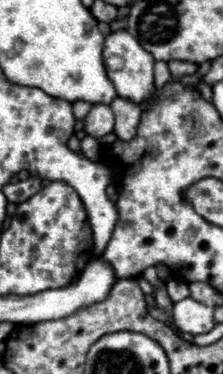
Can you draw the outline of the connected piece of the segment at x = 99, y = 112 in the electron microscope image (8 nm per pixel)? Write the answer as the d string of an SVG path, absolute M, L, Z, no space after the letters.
M94 104L84 120L84 132L102 138L114 130L114 114L106 104Z

